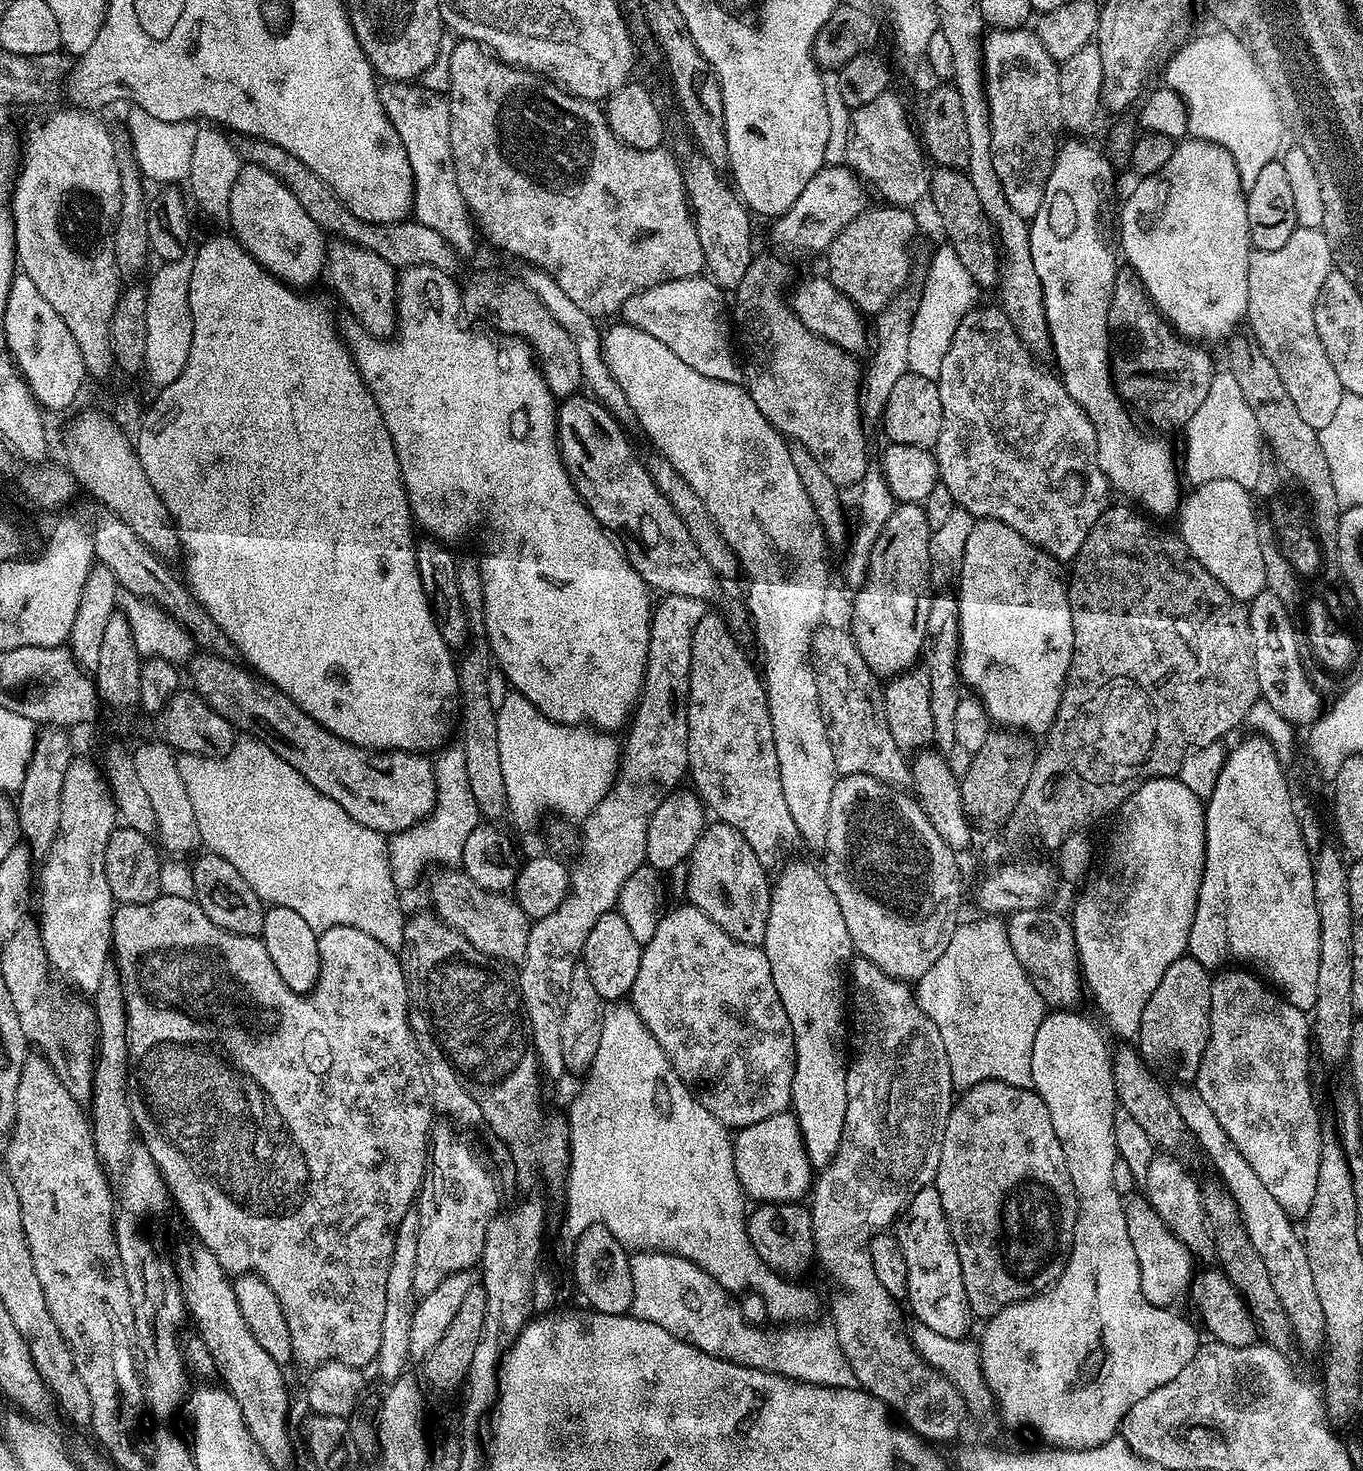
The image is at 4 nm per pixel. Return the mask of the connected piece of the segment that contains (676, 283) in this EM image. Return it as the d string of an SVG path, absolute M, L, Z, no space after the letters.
M707 275L691 276L690 278L678 278L670 282L662 282L642 290L638 294L631 296L626 301L622 309L623 323L634 326L638 330L646 330L658 342L662 342L690 370L698 370L698 374L706 374L706 378L714 378L718 382L730 382L731 384L740 384L742 372L736 369L736 356L732 353L732 336L728 333L728 320L724 317L724 296L725 293L716 281Z

